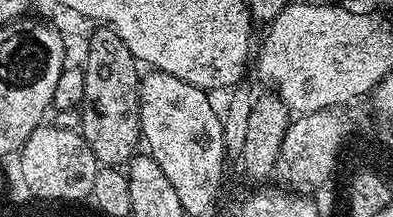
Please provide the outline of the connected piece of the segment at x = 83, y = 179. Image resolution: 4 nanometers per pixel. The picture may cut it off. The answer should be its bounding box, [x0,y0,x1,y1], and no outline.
[20,123,100,201]

